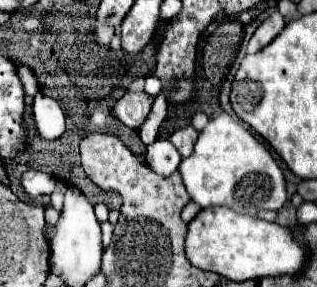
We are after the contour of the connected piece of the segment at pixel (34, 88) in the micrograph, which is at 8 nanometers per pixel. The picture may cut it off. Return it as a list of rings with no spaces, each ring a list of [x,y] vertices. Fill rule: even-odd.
[[[21,65],[17,73],[19,73],[19,79],[21,79],[21,83],[23,83],[23,89],[25,89],[25,93],[33,97],[33,95],[39,91],[39,85],[37,85],[37,79],[35,79],[33,71],[31,71],[29,67]]]

